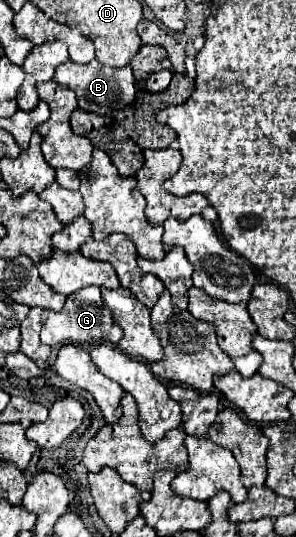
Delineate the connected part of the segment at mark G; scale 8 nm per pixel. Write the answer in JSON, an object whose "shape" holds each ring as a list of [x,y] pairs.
{"shape":[[[86,287],[78,293],[70,293],[66,297],[66,305],[60,313],[44,309],[42,311],[42,331],[40,331],[42,343],[50,347],[60,347],[66,343],[92,343],[92,341],[110,341],[118,345],[122,339],[122,329],[116,325],[110,317],[110,311],[100,299],[100,287]]]}

